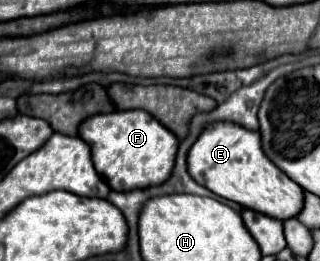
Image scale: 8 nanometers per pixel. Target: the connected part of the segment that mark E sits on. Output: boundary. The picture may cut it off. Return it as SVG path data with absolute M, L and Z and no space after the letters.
M231 121L209 123L187 153L189 175L215 195L255 209L275 219L289 219L303 207L303 189L275 167L261 149L257 131L249 131Z

